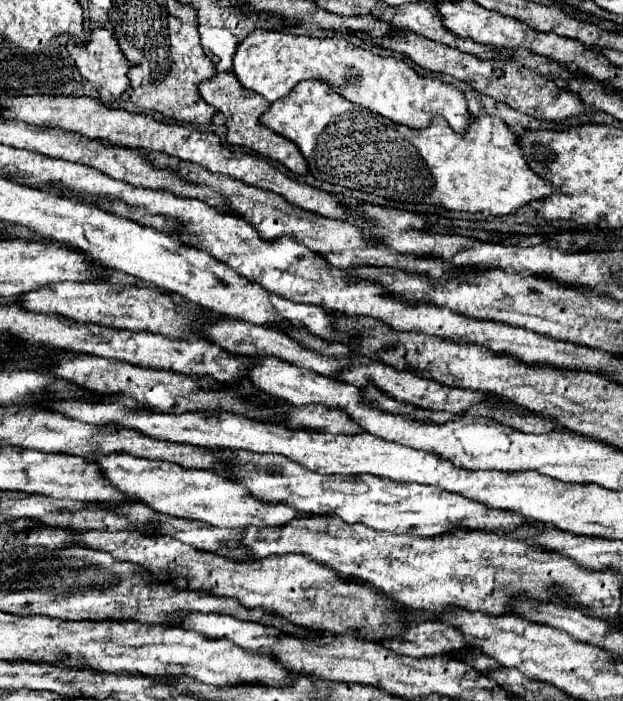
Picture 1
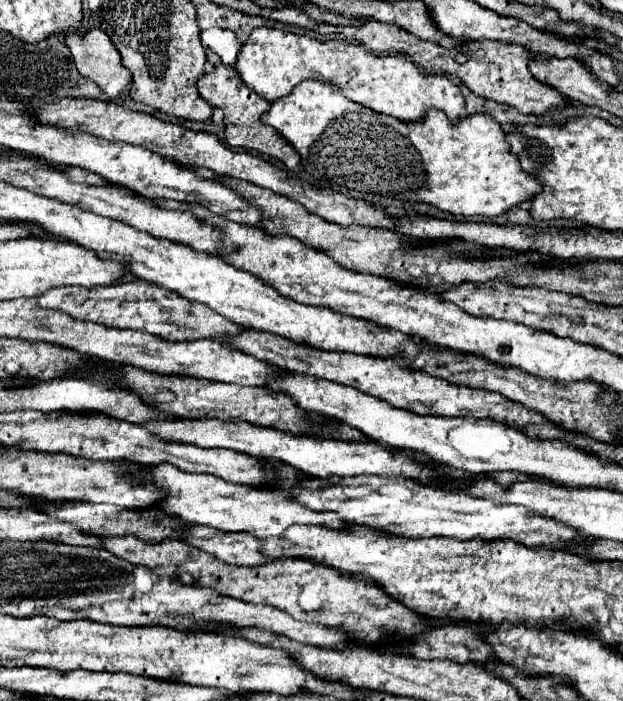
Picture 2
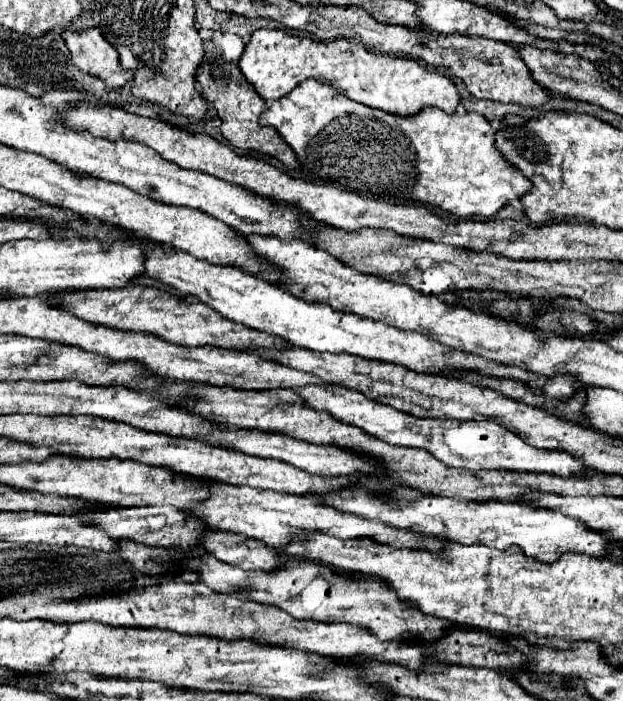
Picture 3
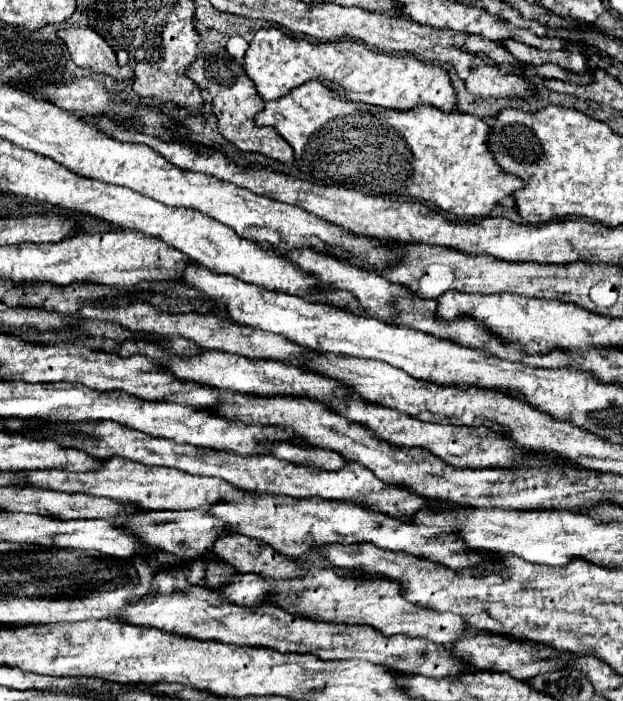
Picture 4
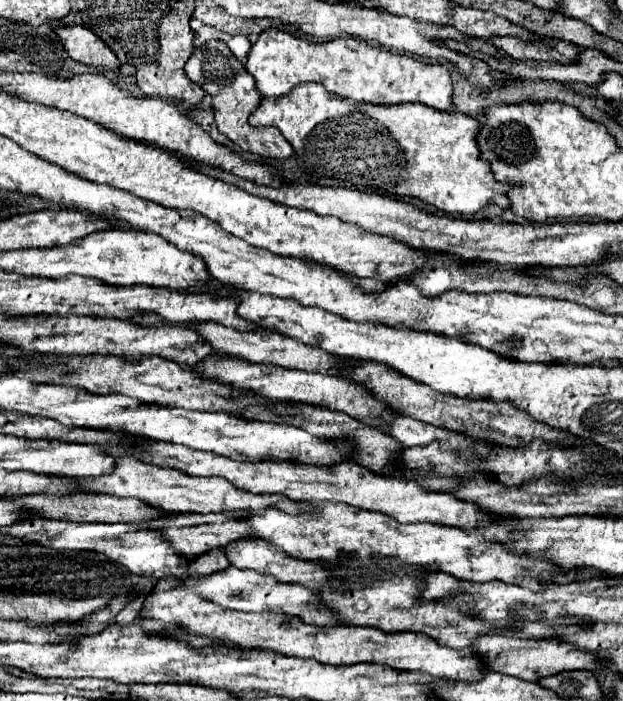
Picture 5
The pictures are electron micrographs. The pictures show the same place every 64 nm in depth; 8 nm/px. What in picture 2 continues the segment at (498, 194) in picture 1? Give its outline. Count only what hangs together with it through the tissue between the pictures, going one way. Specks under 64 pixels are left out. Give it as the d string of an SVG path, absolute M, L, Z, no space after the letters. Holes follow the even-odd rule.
M304 80L288 96L272 102L270 110L262 116L262 122L274 126L294 146L302 158L302 168L318 182L344 186L356 192L384 194L408 202L426 202L456 216L498 216L512 206L530 200L542 188L534 176L524 174L496 120L488 120L484 114L460 116L456 122L450 122L444 112L430 110L424 120L406 124L344 98L332 88L332 84Z

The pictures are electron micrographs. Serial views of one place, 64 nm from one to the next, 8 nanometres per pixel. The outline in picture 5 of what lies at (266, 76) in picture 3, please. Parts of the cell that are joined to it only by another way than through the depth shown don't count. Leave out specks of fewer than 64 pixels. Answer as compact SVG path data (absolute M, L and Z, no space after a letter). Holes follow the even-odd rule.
M284 30L262 32L258 42L252 46L246 62L246 70L254 76L256 88L262 96L284 96L296 84L302 82L320 82L328 92L338 94L342 98L350 98L354 102L372 102L372 104L406 104L420 102L424 106L436 110L448 110L452 104L452 80L450 72L442 64L426 64L418 62L404 54L392 54L390 50L372 46L368 42L356 38L334 38L328 42L310 42L306 38L296 38Z

